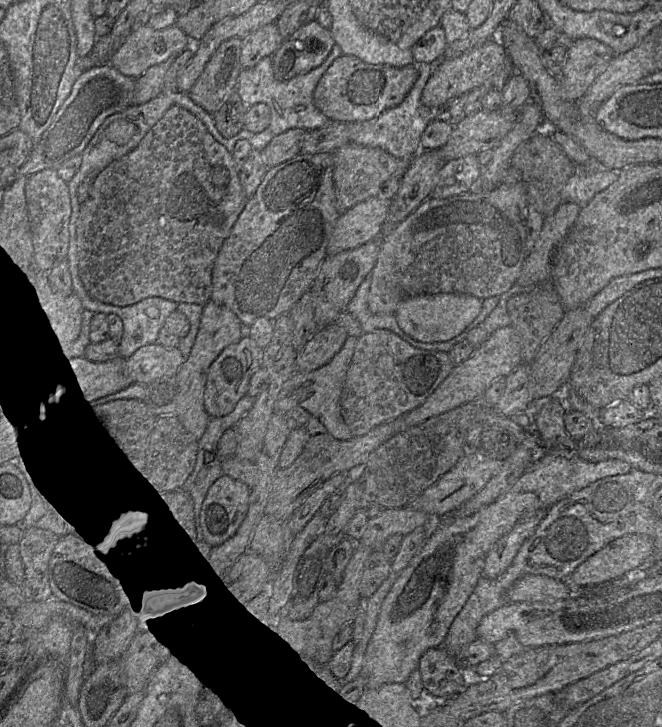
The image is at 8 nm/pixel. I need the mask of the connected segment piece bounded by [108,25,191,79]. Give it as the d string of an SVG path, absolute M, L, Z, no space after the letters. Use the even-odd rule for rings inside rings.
M147 25L135 27L112 54L108 65L126 77L137 79L148 68L174 58L190 44L189 37L175 25L163 30L154 30Z

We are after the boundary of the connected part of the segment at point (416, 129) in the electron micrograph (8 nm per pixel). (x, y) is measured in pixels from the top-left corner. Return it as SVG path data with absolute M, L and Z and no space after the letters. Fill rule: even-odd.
M435 60L433 63L416 64L419 76L401 104L384 111L376 118L348 123L351 142L362 146L381 148L397 158L413 158L421 151L422 133L427 125L435 119L439 109L425 106L421 101L422 92L432 72L439 64L439 60Z

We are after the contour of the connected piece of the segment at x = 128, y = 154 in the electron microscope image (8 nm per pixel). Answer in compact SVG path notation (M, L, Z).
M180 106L170 107L163 117L151 127L139 143L96 170L88 177L88 189L79 210L71 215L69 265L73 284L77 292L81 285L94 301L113 307L130 306L148 297L158 297L176 303L205 305L212 294L212 271L215 260L224 241L229 237L234 224L246 206L249 198L242 189L239 170L232 154L219 144L204 124L192 113Z

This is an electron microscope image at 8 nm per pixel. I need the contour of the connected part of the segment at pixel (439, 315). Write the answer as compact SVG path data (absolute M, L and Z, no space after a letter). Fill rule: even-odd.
M468 294L419 295L403 300L395 315L399 326L414 339L427 343L444 342L462 333L478 316L482 306L483 299Z

